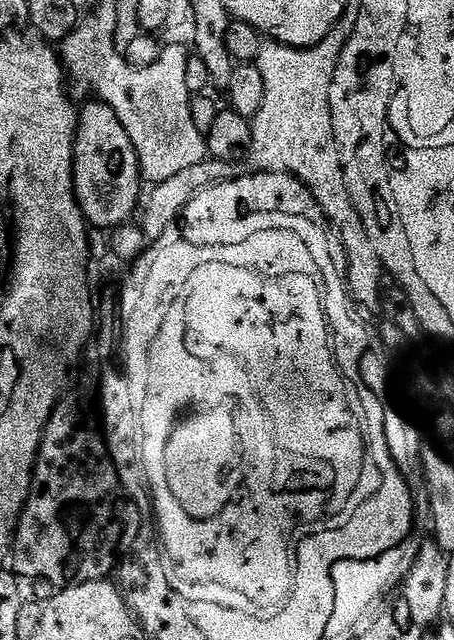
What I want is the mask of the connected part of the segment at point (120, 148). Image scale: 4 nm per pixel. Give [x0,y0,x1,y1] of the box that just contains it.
[74,101,144,232]

